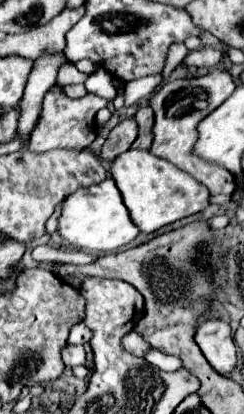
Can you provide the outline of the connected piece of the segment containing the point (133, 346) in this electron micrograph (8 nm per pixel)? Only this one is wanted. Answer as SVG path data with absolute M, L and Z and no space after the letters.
M131 331L127 333L123 339L121 339L121 345L127 353L135 355L135 357L143 357L149 349L149 343L145 343L145 339L141 335L137 335L137 331Z

